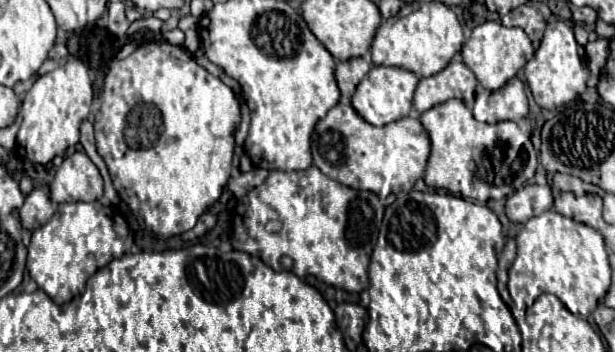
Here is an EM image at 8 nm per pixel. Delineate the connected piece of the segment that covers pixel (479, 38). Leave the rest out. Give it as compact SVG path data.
M484 22L472 30L470 40L460 50L464 64L474 72L476 80L488 88L498 90L502 88L510 78L516 76L516 72L532 58L534 48L530 38L526 38L524 30L518 28L506 28L500 22Z

